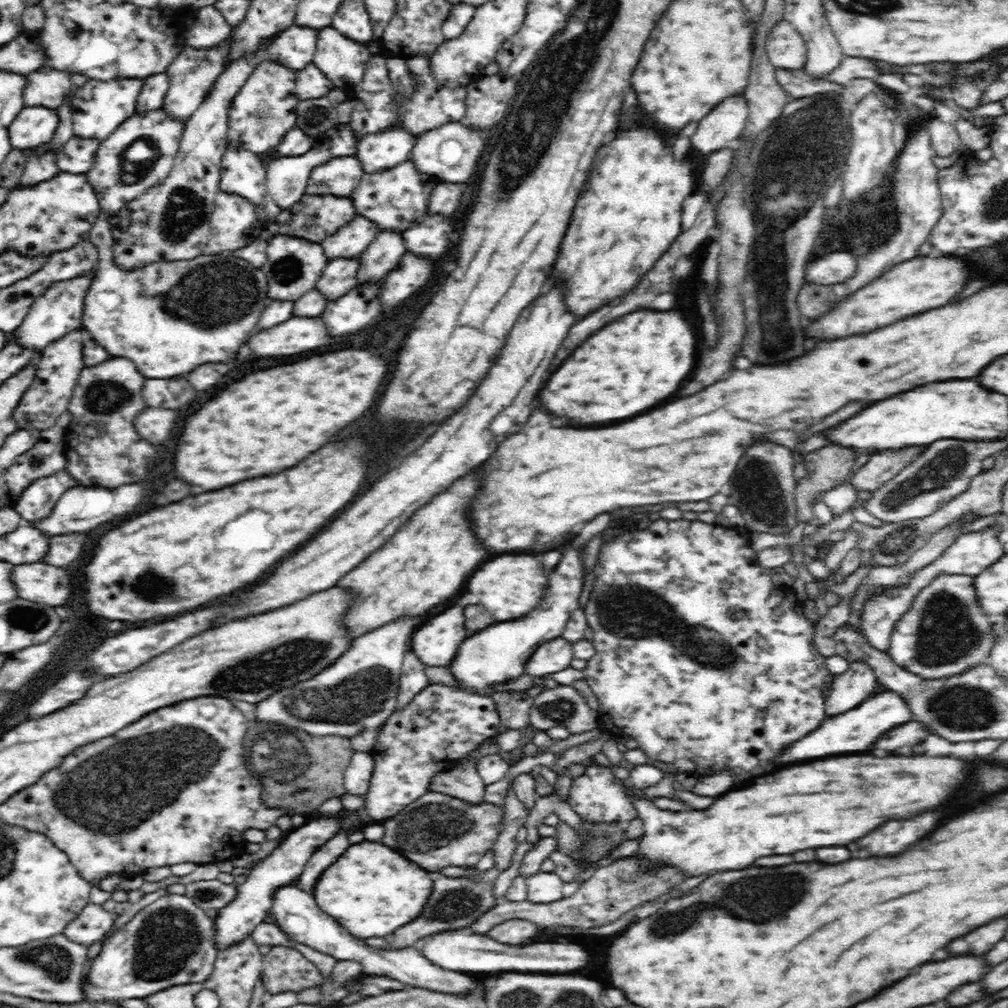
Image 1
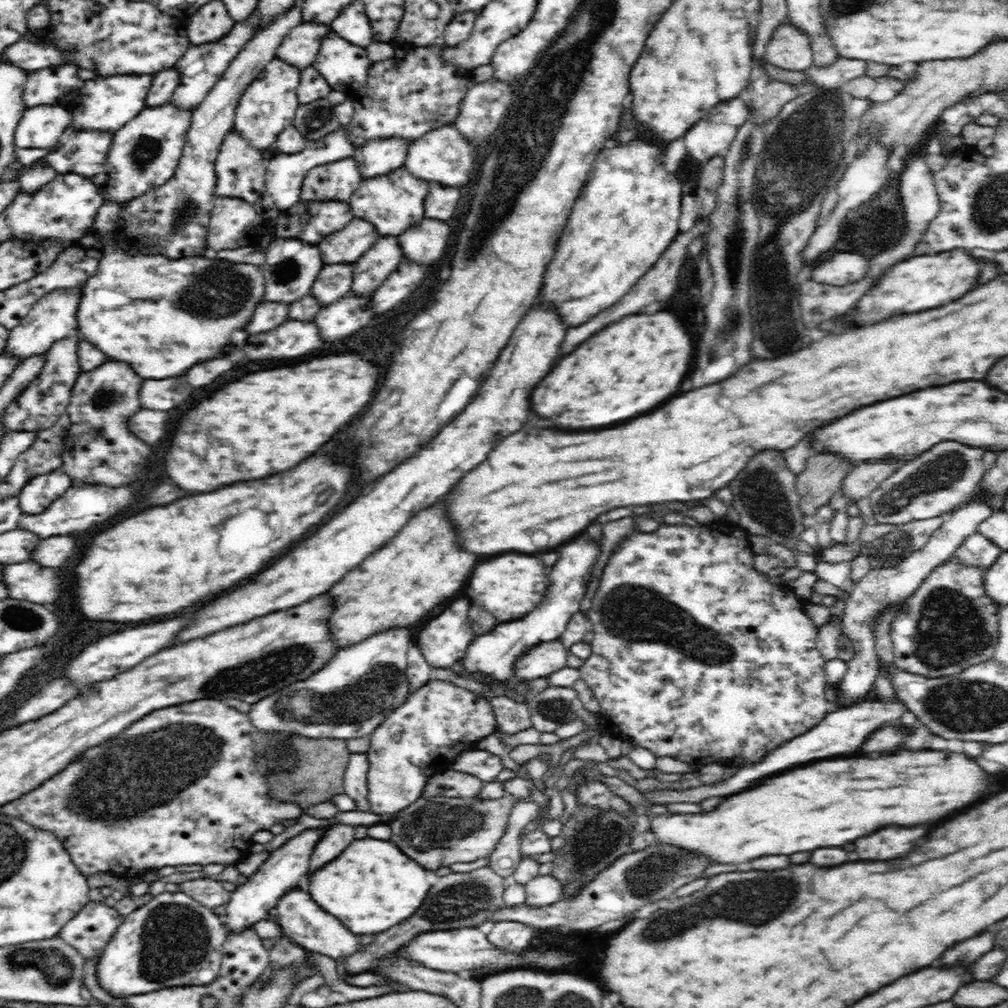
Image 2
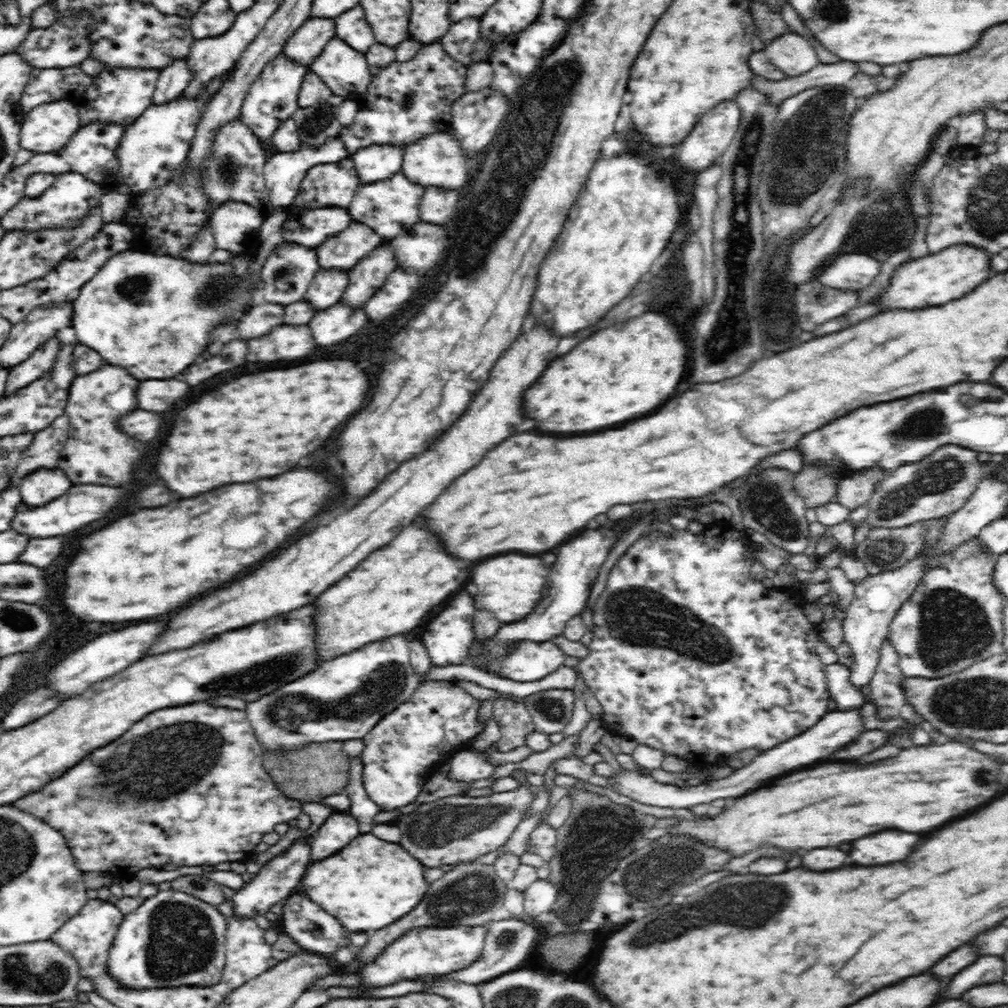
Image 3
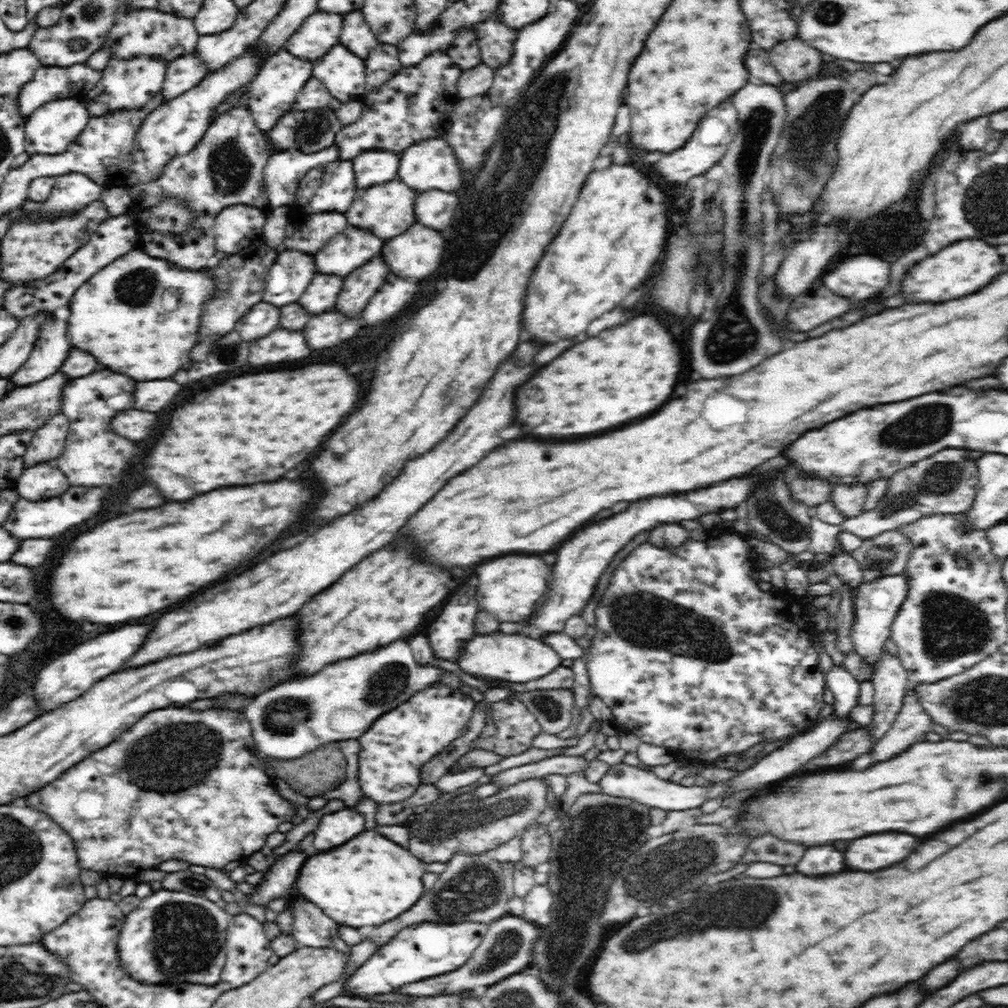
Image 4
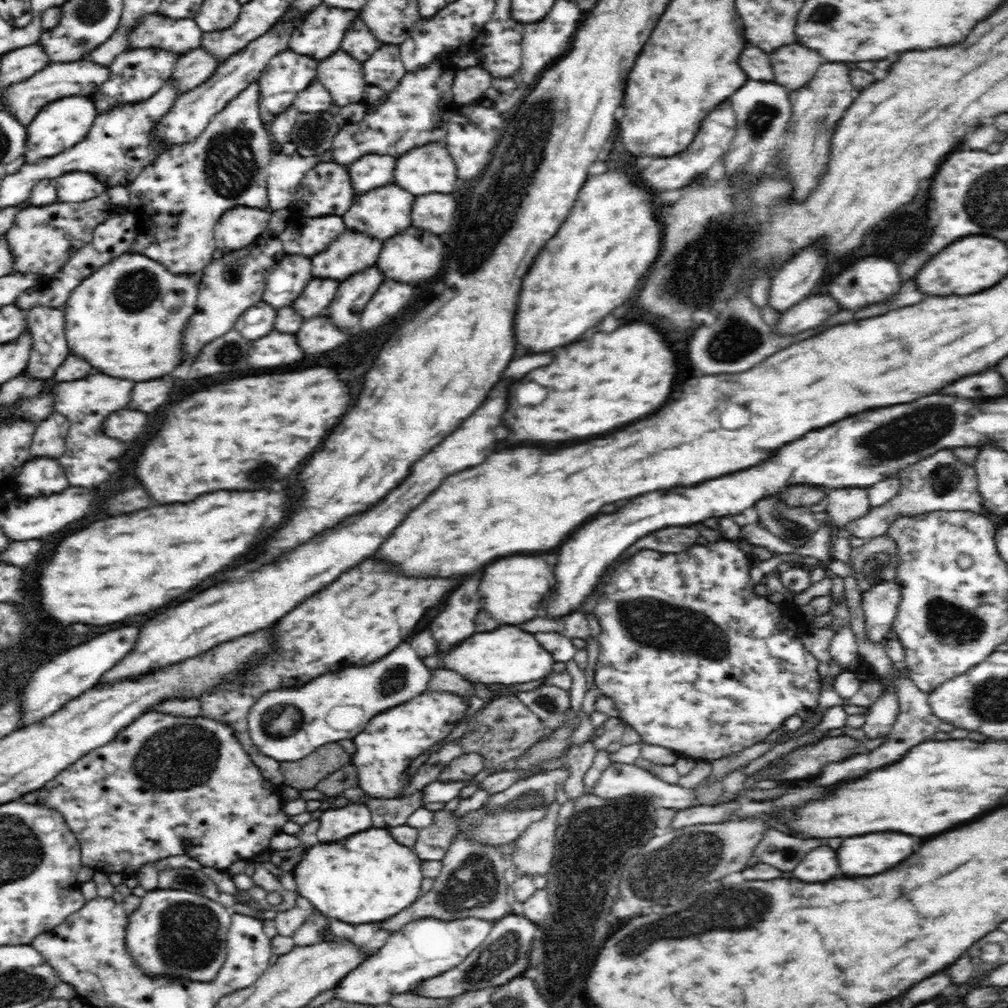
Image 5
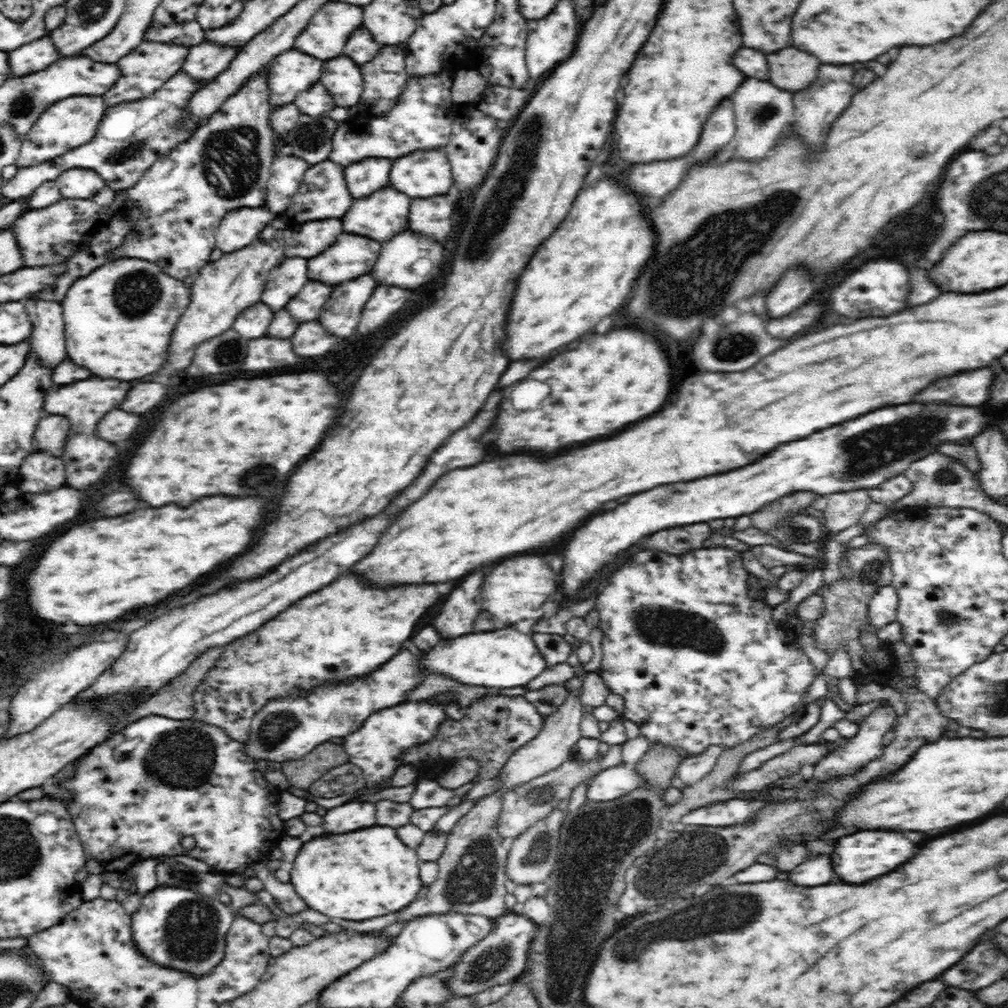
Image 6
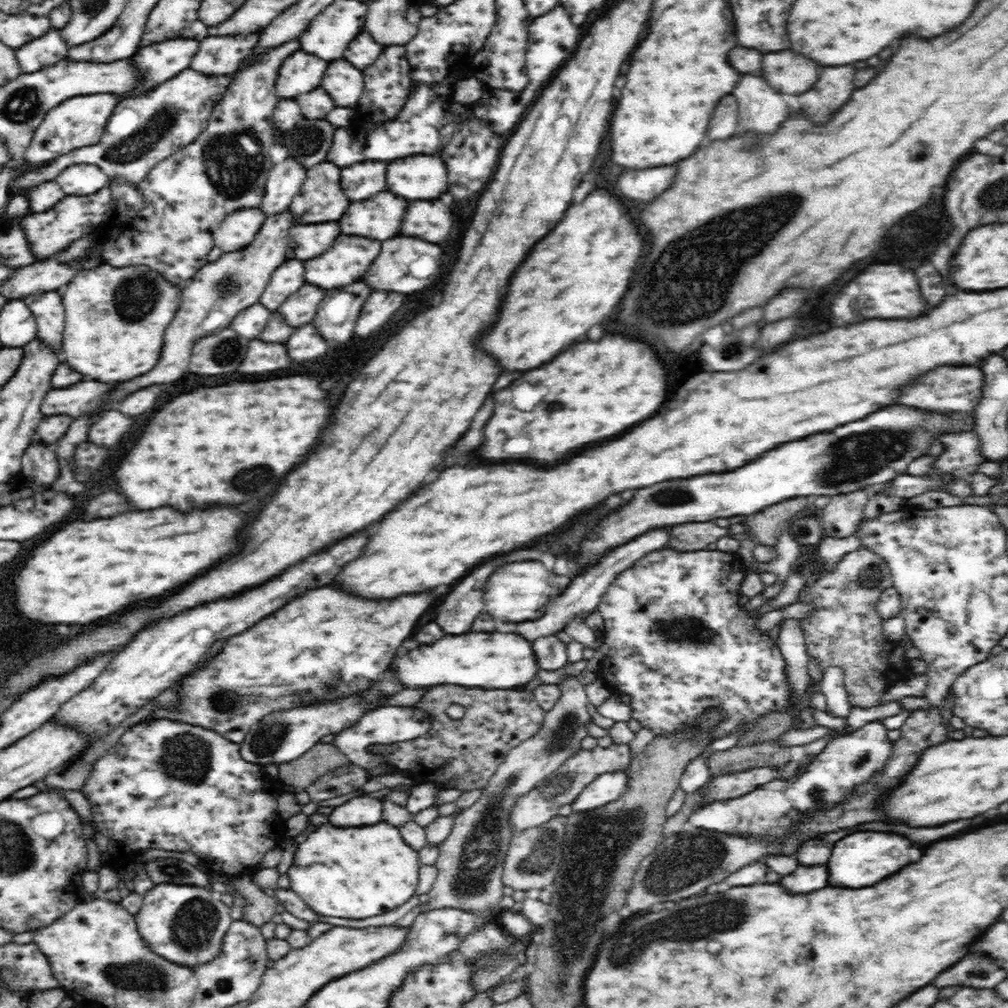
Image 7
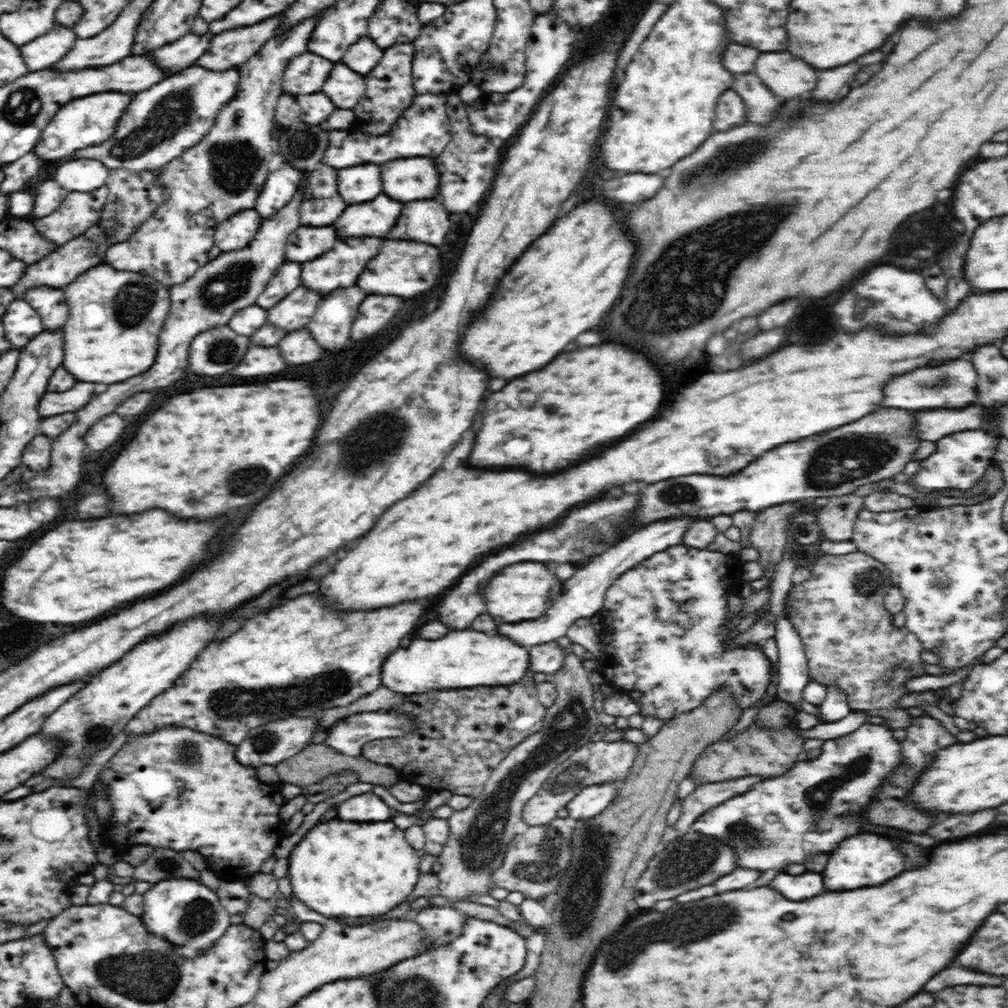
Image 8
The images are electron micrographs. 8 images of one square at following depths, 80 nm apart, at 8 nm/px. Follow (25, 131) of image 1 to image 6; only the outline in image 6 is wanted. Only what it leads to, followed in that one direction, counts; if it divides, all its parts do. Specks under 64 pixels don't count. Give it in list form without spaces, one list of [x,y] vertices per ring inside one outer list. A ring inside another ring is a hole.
[[[72,96],[51,104],[24,136],[20,156],[15,163],[19,168],[34,166],[89,143],[96,135],[108,107],[103,96]]]

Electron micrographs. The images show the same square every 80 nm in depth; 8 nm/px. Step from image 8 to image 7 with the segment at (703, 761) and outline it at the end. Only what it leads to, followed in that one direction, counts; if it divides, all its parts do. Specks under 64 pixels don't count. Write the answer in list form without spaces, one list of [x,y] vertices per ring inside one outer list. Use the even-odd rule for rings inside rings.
[[[778,741],[763,742],[751,746],[734,747],[714,753],[707,758],[713,776],[724,772],[744,772],[762,766],[786,766],[790,763],[790,750]]]

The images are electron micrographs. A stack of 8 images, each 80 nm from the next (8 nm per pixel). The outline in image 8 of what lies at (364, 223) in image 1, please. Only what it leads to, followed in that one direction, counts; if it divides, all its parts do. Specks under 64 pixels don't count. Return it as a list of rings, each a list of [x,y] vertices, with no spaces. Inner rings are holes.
[[[338,238],[330,252],[322,254],[316,260],[302,264],[302,284],[304,287],[311,288],[312,291],[322,292],[326,295],[336,288],[354,286],[358,274],[362,272],[366,262],[378,254],[380,246],[382,246],[382,240],[378,240],[378,238],[366,238],[366,240],[362,240],[362,238]]]

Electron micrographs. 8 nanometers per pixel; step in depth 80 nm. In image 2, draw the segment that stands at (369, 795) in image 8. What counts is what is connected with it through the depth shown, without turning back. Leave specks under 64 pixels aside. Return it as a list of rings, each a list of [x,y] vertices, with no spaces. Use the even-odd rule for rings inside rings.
[[[334,824],[330,828],[327,827],[324,838],[314,848],[314,854],[310,860],[310,872],[314,872],[314,868],[322,868],[322,864],[328,864],[328,860],[334,860],[334,856],[338,856],[352,840],[354,840],[352,826]]]

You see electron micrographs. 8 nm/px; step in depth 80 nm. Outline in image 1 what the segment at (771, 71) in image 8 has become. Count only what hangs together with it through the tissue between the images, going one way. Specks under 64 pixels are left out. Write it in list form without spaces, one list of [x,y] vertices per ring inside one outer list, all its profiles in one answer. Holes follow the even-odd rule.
[[[782,18],[770,28],[764,50],[776,69],[798,70],[805,62],[807,48],[794,25]]]

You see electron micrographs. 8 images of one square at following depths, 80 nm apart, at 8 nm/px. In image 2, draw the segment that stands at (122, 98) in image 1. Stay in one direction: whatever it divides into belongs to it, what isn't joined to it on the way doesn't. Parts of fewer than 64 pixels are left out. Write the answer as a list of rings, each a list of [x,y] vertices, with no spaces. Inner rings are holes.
[[[114,75],[109,77],[95,77],[90,82],[84,82],[82,89],[70,101],[73,122],[72,129],[114,133],[126,122],[137,116],[145,106],[146,94],[150,91],[152,75]]]

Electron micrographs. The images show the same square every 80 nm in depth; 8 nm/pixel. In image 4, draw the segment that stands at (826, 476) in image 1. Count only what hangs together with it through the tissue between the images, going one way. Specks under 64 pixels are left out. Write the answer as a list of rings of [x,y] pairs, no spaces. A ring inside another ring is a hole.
[[[796,476],[788,479],[792,496],[808,506],[818,506],[831,500],[833,484],[827,480],[811,478],[811,476]]]

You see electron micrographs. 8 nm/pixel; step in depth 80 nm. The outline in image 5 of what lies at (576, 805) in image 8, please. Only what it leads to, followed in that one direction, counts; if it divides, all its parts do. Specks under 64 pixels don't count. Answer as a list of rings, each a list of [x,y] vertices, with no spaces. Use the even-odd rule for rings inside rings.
[[[611,763],[602,772],[601,777],[591,792],[600,798],[617,799],[618,797],[623,798],[630,795],[642,796],[644,799],[648,799],[660,807],[678,809],[679,811],[696,805],[695,800],[697,799],[695,789],[684,788],[677,784],[668,784],[647,770],[640,769],[633,764],[622,763]]]

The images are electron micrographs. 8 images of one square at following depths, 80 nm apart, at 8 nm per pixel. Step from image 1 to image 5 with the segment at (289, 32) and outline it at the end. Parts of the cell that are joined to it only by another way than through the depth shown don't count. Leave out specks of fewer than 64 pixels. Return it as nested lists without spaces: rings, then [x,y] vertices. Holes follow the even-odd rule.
[[[322,3],[306,14],[302,24],[290,34],[288,49],[316,60],[328,58],[340,48],[354,18],[358,18],[354,10],[340,10]]]

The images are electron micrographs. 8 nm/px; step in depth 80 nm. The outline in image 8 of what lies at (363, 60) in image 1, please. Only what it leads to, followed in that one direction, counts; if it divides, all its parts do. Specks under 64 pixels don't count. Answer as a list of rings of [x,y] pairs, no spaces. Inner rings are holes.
[[[338,62],[334,66],[334,72],[330,72],[330,80],[326,80],[322,92],[332,98],[332,102],[338,108],[353,110],[358,104],[358,98],[364,96],[366,82],[358,72],[346,68],[346,64]]]

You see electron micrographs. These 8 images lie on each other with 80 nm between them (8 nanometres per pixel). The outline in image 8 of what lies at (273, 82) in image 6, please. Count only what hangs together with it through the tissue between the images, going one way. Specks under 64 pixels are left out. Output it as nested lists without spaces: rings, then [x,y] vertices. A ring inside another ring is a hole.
[[[302,54],[296,56],[284,72],[282,80],[282,90],[286,94],[310,94],[310,92],[320,92],[322,84],[326,82],[332,62],[324,60],[314,54]]]

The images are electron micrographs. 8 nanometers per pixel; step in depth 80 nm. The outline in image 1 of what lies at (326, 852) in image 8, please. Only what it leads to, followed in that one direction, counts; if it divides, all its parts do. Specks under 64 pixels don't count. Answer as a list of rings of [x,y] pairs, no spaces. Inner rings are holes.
[[[364,842],[364,844],[354,844],[350,846],[338,862],[334,862],[324,874],[320,876],[316,888],[313,888],[312,894],[326,914],[336,918],[352,936],[364,940],[364,938],[374,938],[374,936],[388,937],[394,928],[400,928],[402,924],[408,924],[422,912],[422,904],[430,898],[430,888],[433,888],[434,880],[430,879],[430,873],[418,864],[406,860],[404,856],[396,854],[392,848],[378,844],[378,842]]]

